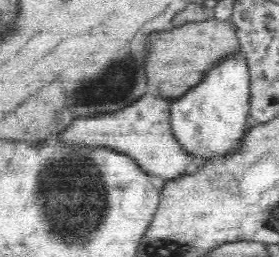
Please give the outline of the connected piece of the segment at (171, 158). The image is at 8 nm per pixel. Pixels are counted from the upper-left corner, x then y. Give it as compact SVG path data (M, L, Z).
M152 91L116 114L78 119L72 123L68 133L56 138L67 143L88 143L95 147L108 147L131 157L146 175L157 175L169 181L192 163L192 159L184 156L172 138L172 131L169 130L169 105L169 99L162 99Z

